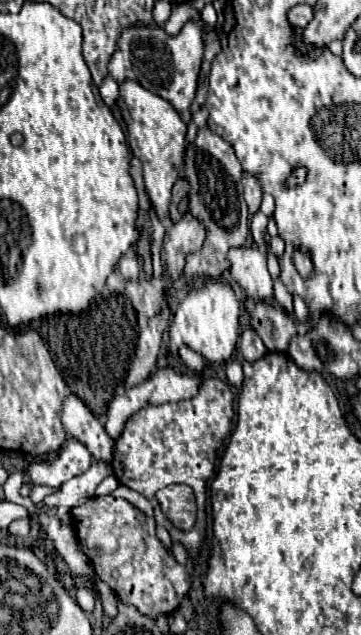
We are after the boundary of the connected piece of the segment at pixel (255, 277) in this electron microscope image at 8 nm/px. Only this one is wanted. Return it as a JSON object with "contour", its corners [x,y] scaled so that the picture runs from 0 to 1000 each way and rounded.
{"contour":[[[645,391],[634,394],[640,435],[662,444],[695,472],[751,472],[756,441],[740,425],[740,400],[717,391]]]}

